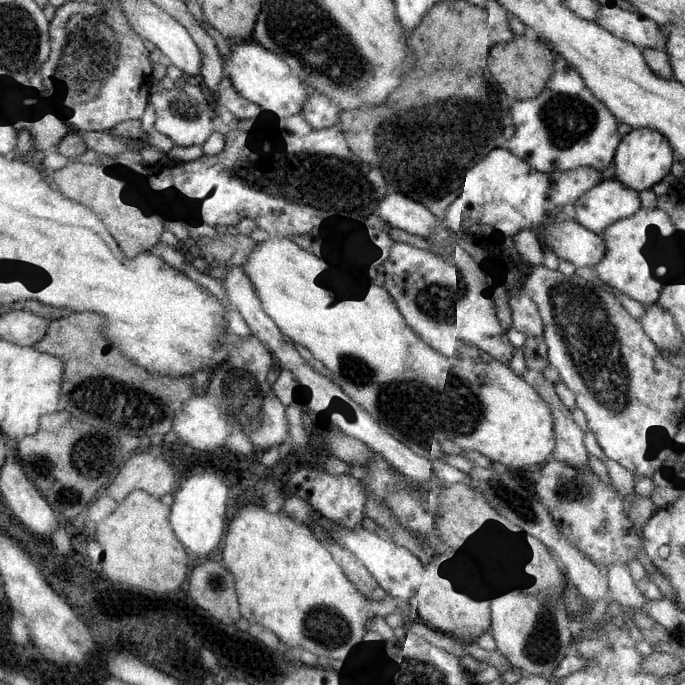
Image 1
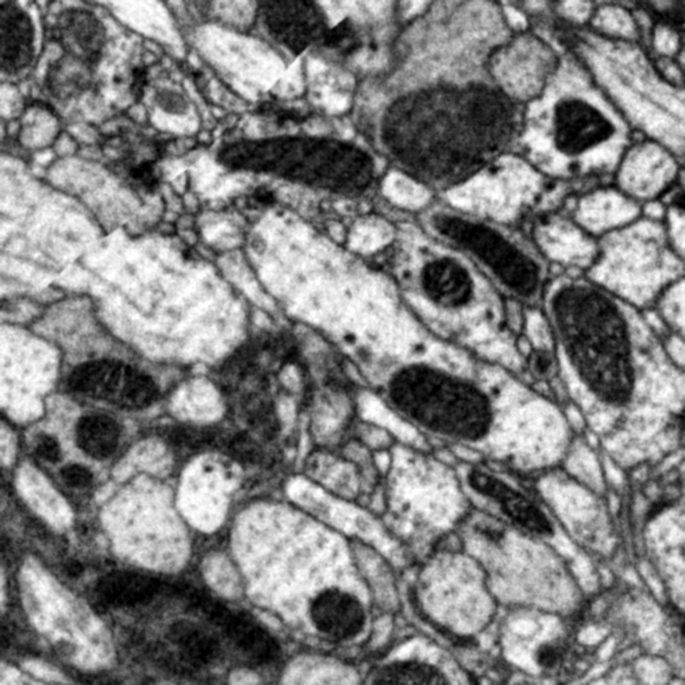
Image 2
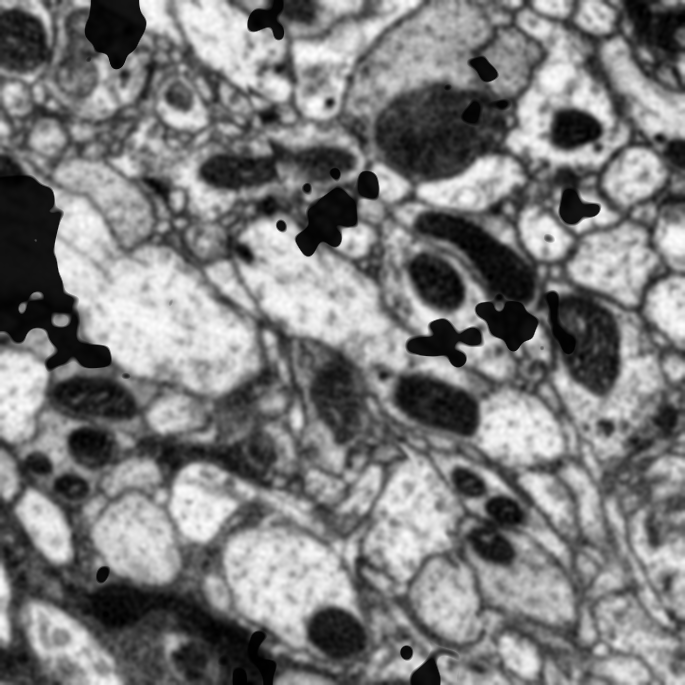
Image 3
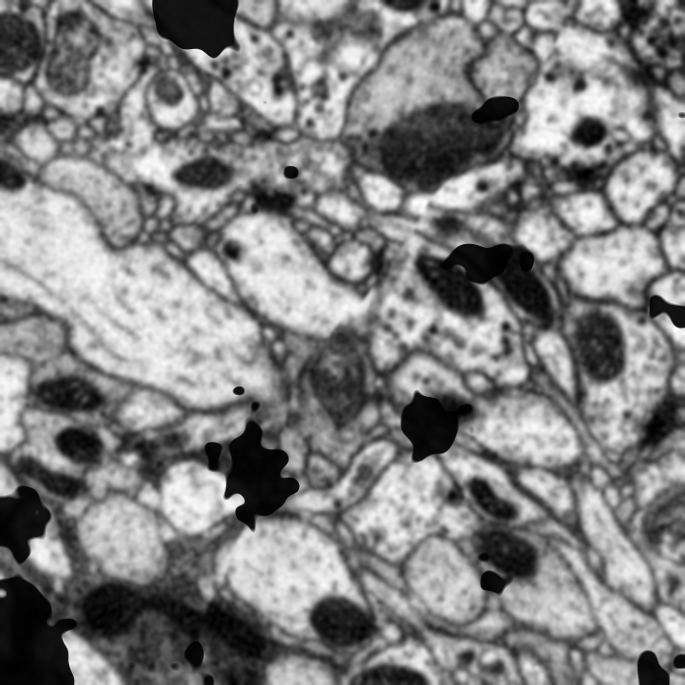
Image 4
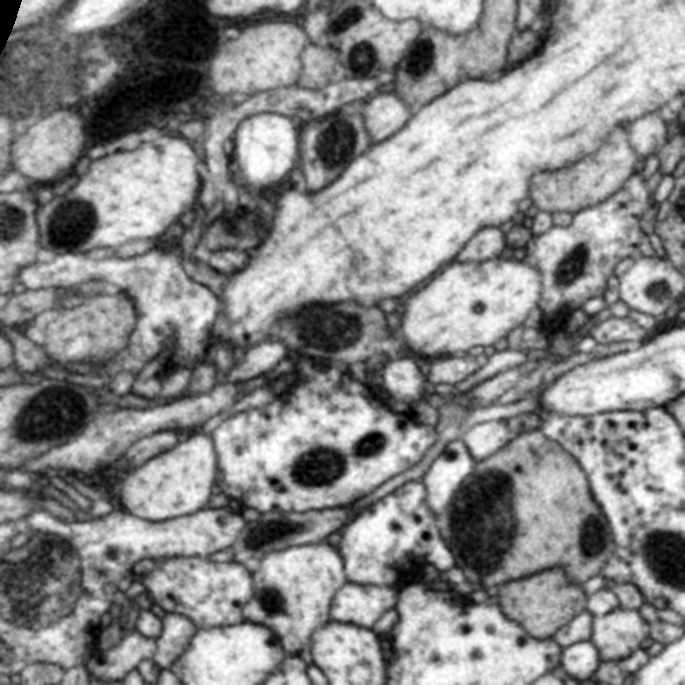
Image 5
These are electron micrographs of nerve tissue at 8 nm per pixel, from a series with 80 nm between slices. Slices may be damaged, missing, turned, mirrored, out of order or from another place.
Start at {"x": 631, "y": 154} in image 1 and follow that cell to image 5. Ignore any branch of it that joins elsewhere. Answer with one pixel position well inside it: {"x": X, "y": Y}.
{"x": 351, "y": 657}

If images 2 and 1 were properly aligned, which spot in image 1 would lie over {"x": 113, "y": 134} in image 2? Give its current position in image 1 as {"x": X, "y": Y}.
{"x": 118, "y": 138}

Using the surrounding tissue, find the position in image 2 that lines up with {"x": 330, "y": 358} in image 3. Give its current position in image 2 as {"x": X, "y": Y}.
{"x": 333, "y": 343}

